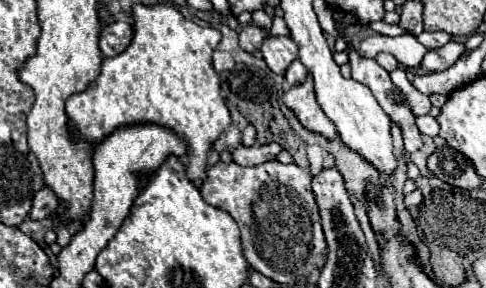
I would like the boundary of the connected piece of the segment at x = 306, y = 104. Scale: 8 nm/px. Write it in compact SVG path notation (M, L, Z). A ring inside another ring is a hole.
M310 75L306 79L306 83L302 83L298 87L292 87L288 93L284 93L284 105L290 111L294 111L296 119L308 131L318 133L318 135L322 135L330 141L336 137L334 123L324 115L318 101L314 99L314 85L310 83Z

